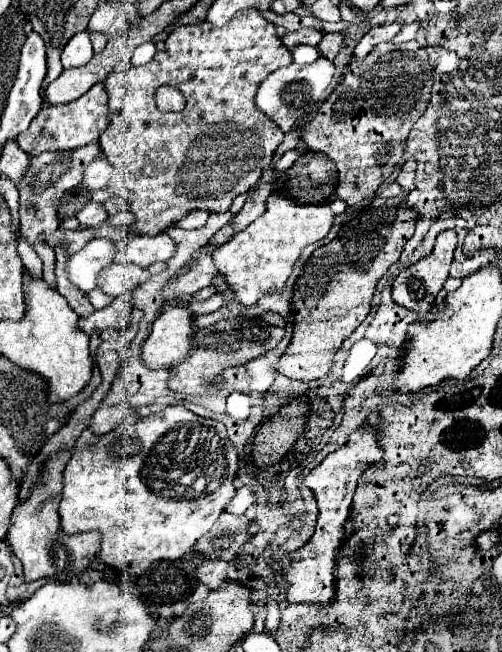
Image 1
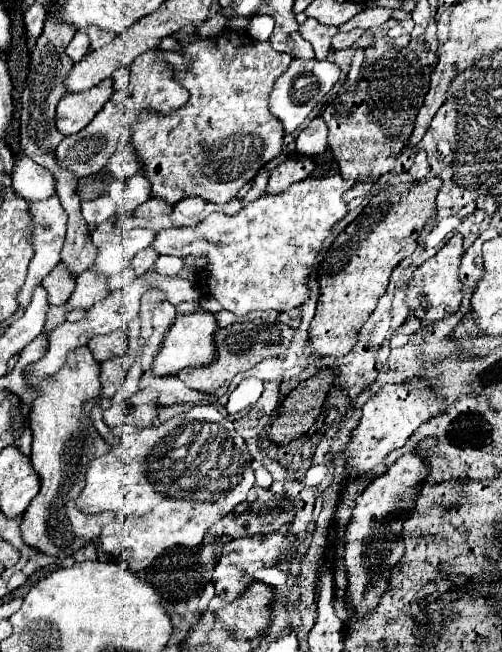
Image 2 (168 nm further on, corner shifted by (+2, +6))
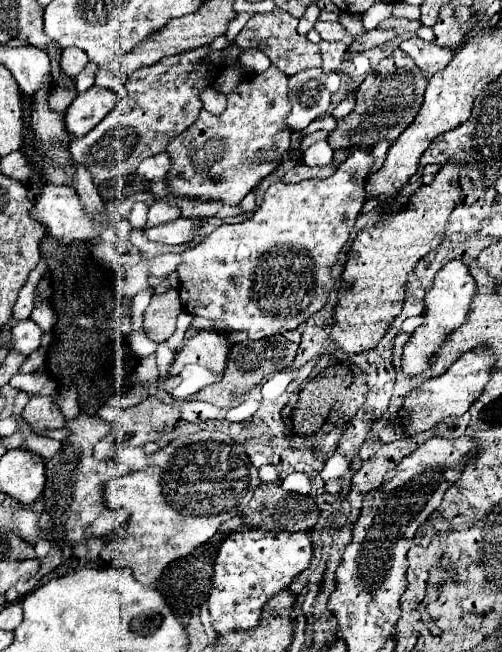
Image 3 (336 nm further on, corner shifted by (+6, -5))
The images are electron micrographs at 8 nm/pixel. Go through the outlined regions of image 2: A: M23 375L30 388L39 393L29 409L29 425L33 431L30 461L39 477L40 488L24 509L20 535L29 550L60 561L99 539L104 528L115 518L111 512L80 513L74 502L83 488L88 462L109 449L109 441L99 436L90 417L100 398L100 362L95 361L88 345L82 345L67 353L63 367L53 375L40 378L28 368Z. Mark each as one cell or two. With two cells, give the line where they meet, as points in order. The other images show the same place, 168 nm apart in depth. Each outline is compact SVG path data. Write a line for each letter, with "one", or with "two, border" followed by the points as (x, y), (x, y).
A: one

